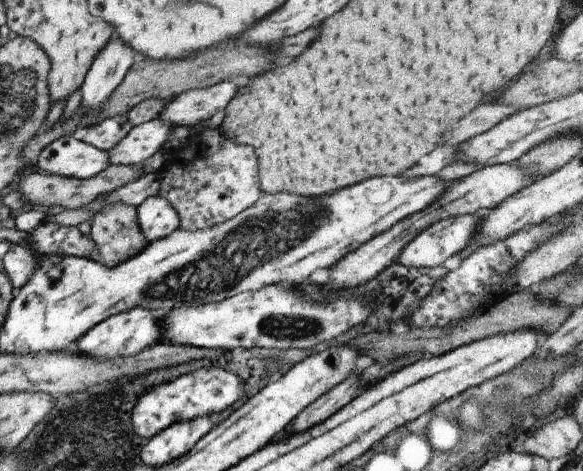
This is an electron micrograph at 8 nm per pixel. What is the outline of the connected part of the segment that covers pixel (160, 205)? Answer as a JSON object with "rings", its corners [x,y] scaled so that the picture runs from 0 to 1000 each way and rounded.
{"rings":[[[271,414],[252,418],[233,446],[237,480],[254,516],[285,505],[307,482],[305,452]]]}

